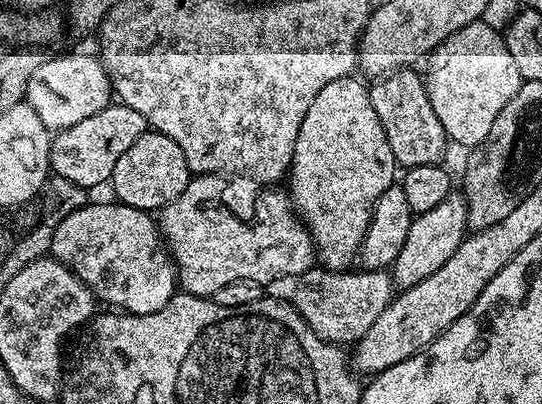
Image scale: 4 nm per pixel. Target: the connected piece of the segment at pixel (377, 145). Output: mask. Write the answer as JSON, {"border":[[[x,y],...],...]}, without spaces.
{"border":[[[354,74],[337,77],[337,81],[329,81],[329,85],[317,93],[313,105],[309,105],[309,113],[305,113],[305,121],[301,121],[301,133],[297,133],[289,172],[291,206],[311,234],[318,262],[329,271],[347,271],[358,260],[377,197],[397,179],[393,149],[389,149],[385,129],[381,129],[381,120],[373,109],[368,84],[363,84],[362,78],[355,78]]]}

